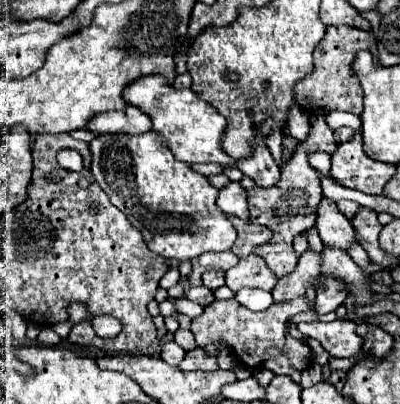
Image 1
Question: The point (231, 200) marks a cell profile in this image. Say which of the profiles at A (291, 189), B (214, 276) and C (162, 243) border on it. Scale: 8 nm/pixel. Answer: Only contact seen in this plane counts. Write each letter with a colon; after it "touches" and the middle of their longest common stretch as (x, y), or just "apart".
A: touches (247, 206)
B: apart
C: touches (218, 206)

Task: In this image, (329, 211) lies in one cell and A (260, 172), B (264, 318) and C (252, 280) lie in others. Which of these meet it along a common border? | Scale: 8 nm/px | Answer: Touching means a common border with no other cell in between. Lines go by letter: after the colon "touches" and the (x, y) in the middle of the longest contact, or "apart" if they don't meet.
A: apart
B: apart
C: apart

